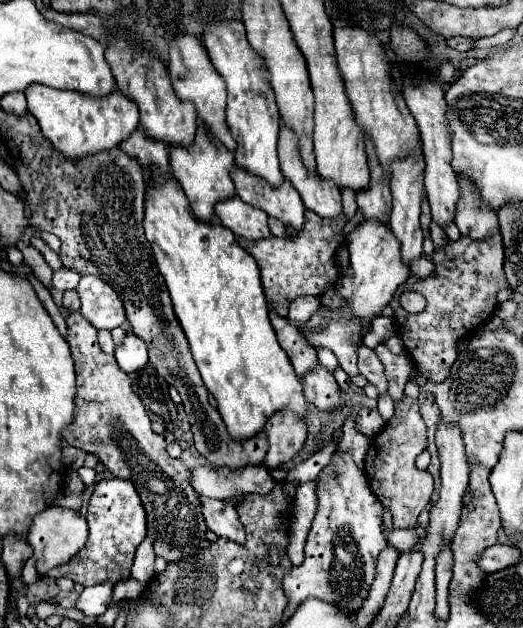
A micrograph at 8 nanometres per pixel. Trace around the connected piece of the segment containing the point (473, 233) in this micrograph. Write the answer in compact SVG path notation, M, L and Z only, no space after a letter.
M461 180L461 198L457 202L455 224L459 232L471 240L487 240L491 232L499 230L497 214L485 206L477 194L477 188L471 188L465 180Z

